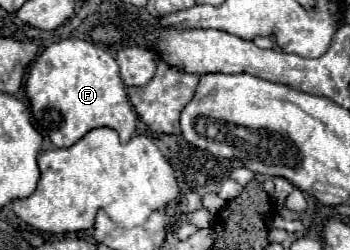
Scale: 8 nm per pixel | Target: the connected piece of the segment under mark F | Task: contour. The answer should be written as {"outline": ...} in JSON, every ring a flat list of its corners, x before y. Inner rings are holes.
{"outline":[[71,37,49,45,29,71,27,97,37,125,47,131,55,147,71,147,95,127,115,129,123,143,135,133,137,113,119,77,119,65,95,43]]}

